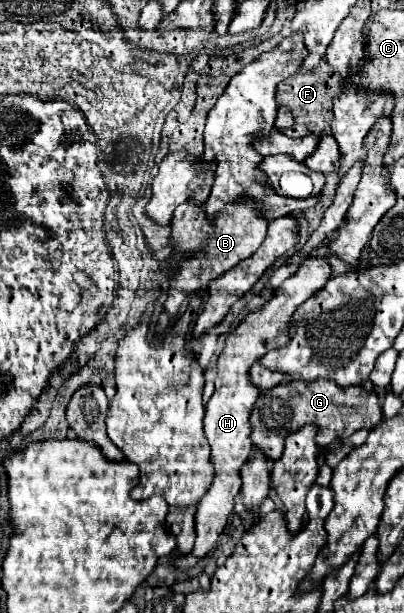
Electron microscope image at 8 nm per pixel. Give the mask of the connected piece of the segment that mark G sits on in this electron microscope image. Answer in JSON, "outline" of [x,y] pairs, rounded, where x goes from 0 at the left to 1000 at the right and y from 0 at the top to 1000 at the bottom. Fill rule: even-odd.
{"outline":[[[723,620],[713,626],[688,626],[658,639],[644,643],[629,669],[624,669],[624,721],[673,750],[688,750],[698,744],[698,731],[703,731],[703,718],[718,705],[728,705],[733,698],[752,695],[752,692],[787,692],[787,711],[782,721],[802,731],[812,724],[822,724],[832,715],[866,715],[876,705],[906,698],[921,701],[931,692],[946,688],[946,666],[936,656],[936,643],[931,639],[911,639],[896,630],[866,630],[861,639],[842,636],[842,630],[832,623],[817,620],[772,620],[772,623],[752,623],[752,620]],[[881,636],[891,636],[896,643],[896,656],[886,659],[886,643]]]}

